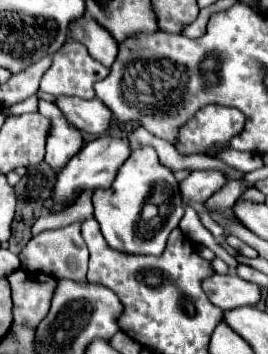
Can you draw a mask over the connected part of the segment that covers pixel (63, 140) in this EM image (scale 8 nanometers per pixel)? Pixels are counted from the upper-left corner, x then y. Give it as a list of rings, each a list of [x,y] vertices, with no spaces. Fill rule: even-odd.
[[[40,99],[38,111],[52,121],[44,161],[52,167],[54,175],[58,175],[58,169],[62,169],[62,165],[66,165],[66,161],[70,161],[70,157],[74,157],[74,153],[78,153],[78,149],[82,149],[84,141],[82,141],[80,131],[66,121],[62,111],[54,103]]]

